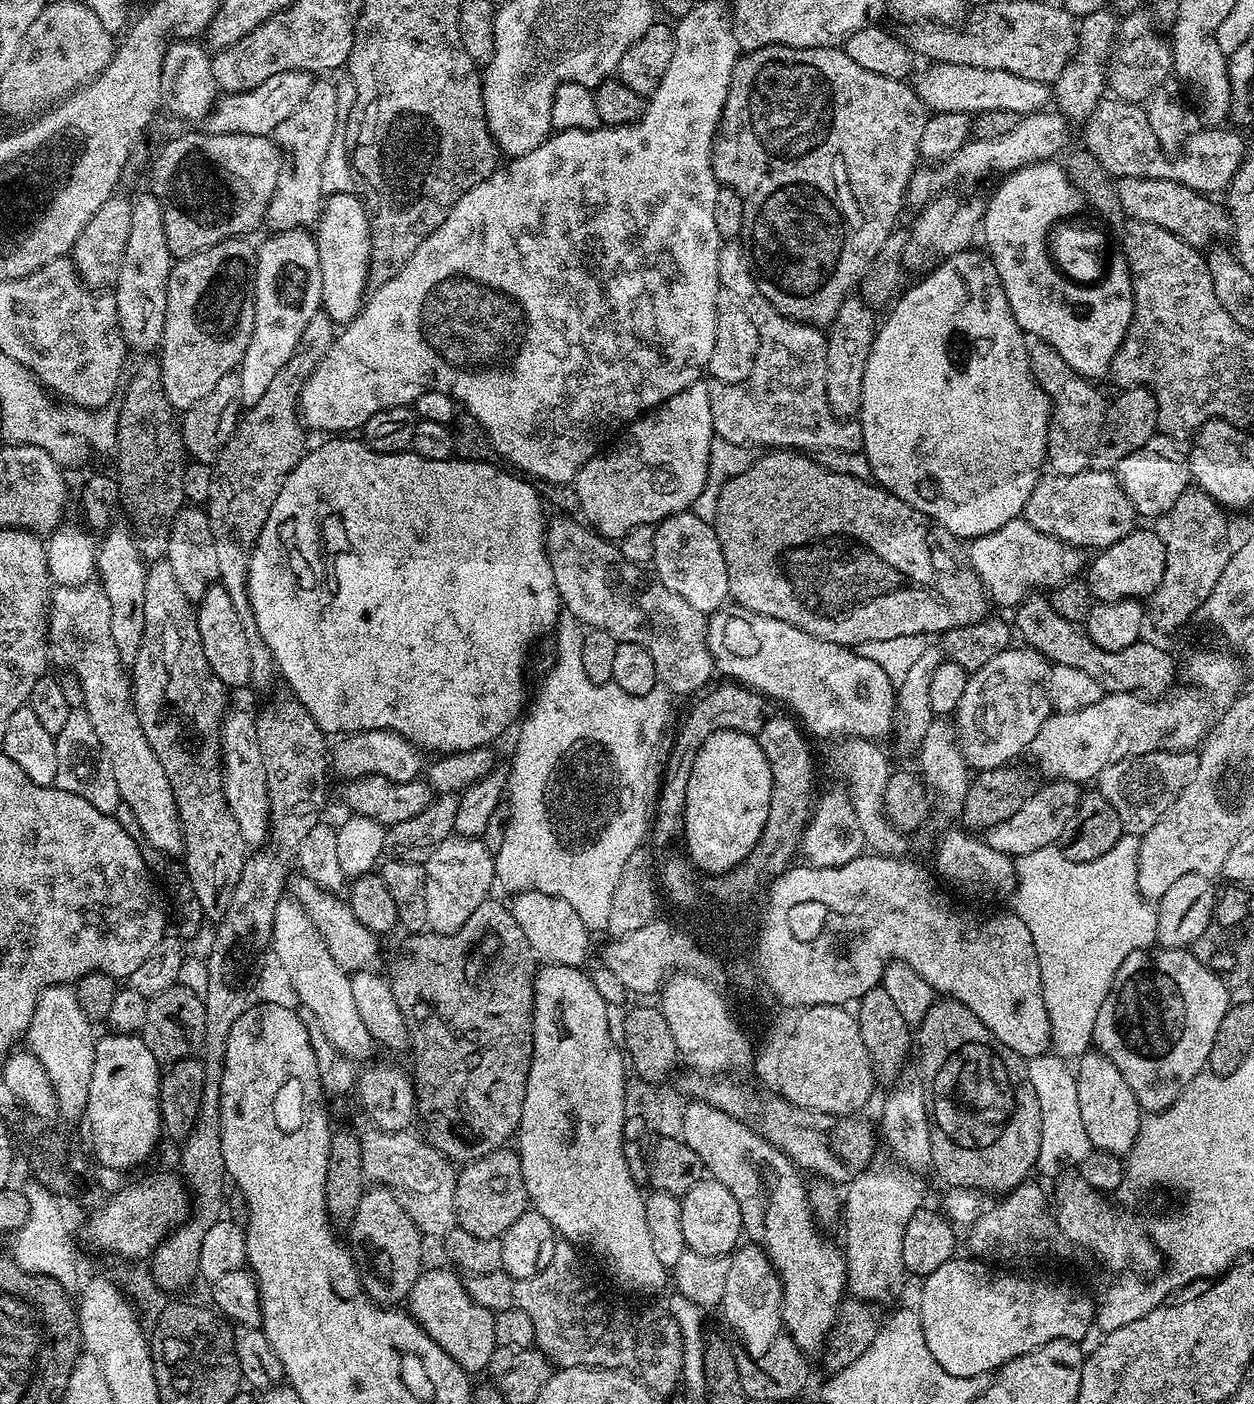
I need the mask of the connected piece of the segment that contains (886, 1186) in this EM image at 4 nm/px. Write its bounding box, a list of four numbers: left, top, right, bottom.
[842,1164,925,1304]

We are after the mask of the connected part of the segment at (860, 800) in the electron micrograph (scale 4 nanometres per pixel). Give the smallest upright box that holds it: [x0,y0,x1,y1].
[838,737,907,857]

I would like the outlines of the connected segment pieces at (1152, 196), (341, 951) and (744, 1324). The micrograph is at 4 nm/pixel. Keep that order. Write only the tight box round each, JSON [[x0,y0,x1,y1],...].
[[1116,176,1230,249],[290,874,381,974],[724,1242,784,1358]]

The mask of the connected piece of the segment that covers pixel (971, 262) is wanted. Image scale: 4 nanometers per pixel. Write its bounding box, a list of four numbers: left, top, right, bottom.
[858,251,1052,542]

